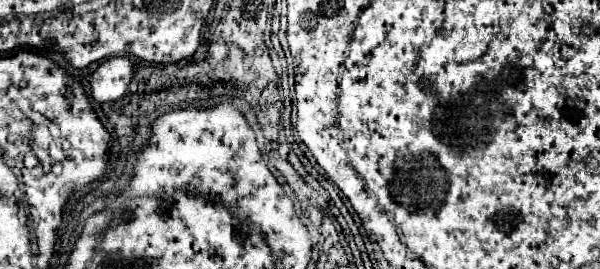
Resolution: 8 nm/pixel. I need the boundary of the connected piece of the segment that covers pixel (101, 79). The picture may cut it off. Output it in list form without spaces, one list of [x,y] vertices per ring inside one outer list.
[[[118,56],[108,58],[96,68],[96,72],[90,78],[90,88],[92,88],[90,96],[98,104],[118,100],[126,92],[132,76],[134,76],[134,66],[130,60]]]

